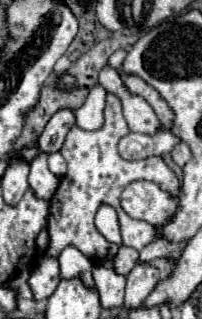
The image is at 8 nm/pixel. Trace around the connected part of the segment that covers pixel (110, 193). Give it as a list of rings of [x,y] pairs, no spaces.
[[[107,94],[103,128],[99,128],[95,132],[87,132],[87,130],[73,126],[67,132],[65,144],[61,148],[61,154],[67,162],[67,174],[63,176],[57,192],[51,198],[51,210],[49,210],[49,222],[47,222],[47,232],[49,232],[47,254],[49,256],[59,256],[59,252],[65,246],[73,244],[85,256],[89,256],[93,262],[101,262],[105,258],[115,258],[115,244],[103,240],[103,236],[97,232],[97,228],[93,224],[95,212],[101,204],[109,204],[117,210],[123,246],[131,246],[131,248],[141,250],[143,246],[147,246],[149,242],[155,240],[155,228],[151,224],[141,222],[141,220],[133,220],[131,216],[127,216],[121,210],[121,204],[119,204],[121,190],[135,180],[151,180],[163,188],[169,188],[169,192],[179,192],[179,180],[173,174],[173,170],[159,156],[145,158],[145,160],[133,160],[133,162],[123,160],[117,152],[117,142],[127,132],[129,132],[129,128],[123,120],[123,114],[121,114],[121,102],[113,94]]]

